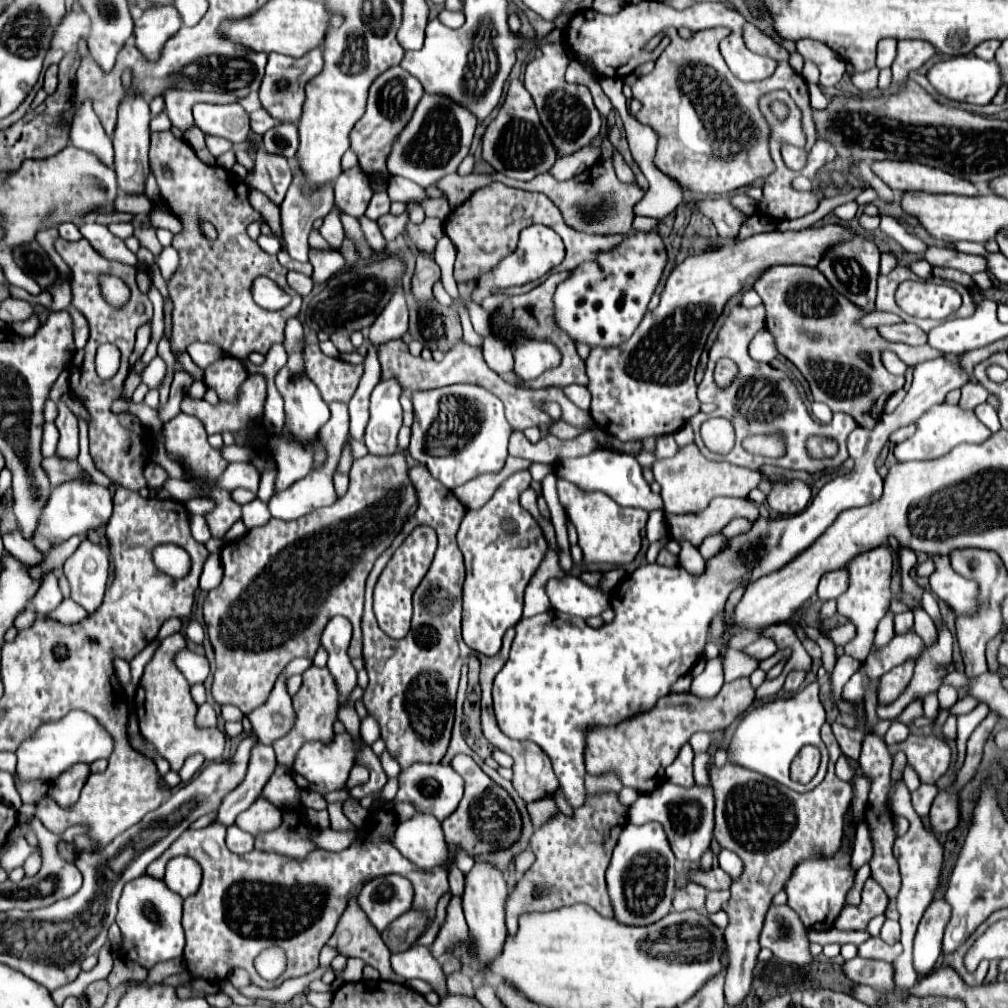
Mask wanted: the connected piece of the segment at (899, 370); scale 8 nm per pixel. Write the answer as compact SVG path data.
M883 352L883 364L891 374L897 374L897 376L904 375L907 370L906 364L901 363L893 352Z

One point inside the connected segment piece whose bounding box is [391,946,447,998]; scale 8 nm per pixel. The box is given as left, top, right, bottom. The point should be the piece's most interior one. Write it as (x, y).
(416, 963)

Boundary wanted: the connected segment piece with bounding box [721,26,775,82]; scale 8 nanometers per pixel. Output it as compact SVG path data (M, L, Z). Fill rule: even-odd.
M739 26L739 30L733 30L721 42L721 55L725 58L727 66L731 68L731 72L743 82L769 78L775 70L775 60L771 60L767 56L757 56L755 52L749 52L745 48L743 36L741 36L741 26Z

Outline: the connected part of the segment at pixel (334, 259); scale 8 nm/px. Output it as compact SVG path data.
M309 248L309 262L313 264L313 280L327 282L331 274L345 268L345 258L339 250L313 250Z

